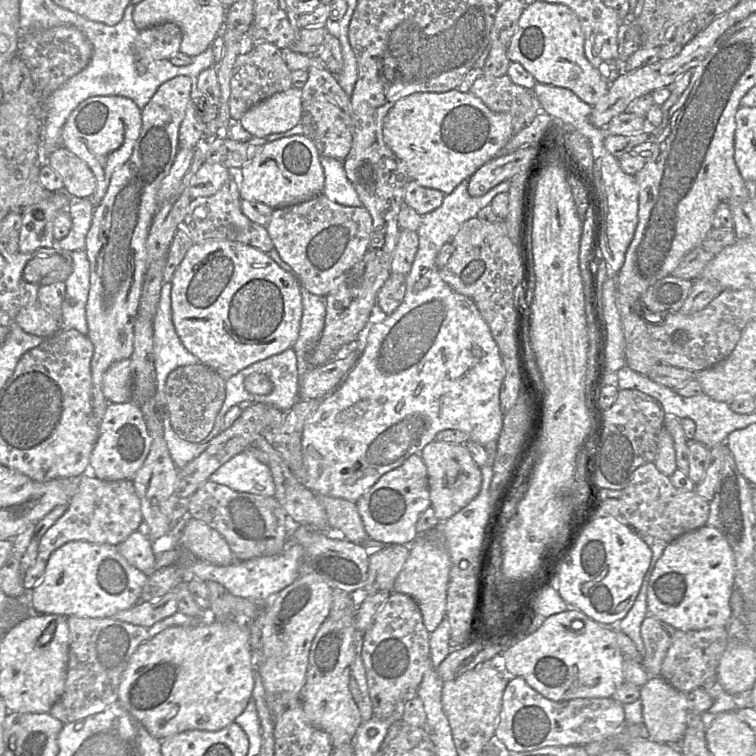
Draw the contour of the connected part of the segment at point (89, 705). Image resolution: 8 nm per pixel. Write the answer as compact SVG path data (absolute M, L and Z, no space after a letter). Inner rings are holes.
M69 616L70 633L67 676L60 698L49 713L63 724L96 714L117 701L118 686L131 655L150 638L150 630L113 617Z

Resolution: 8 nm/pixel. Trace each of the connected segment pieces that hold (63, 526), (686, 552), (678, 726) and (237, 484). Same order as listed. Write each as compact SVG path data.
M90 472L79 478L75 494L64 513L42 535L35 562L22 574L26 591L31 591L40 581L47 560L55 549L68 541L84 540L90 543L117 545L142 524L140 501L130 479L102 480Z
M705 525L668 542L650 576L648 612L676 630L727 627L732 618L730 598L734 588L733 551L718 529Z
M652 676L640 688L643 724L649 739L678 746L683 739L689 710L682 697L660 676Z
M248 451L233 456L212 473L209 480L238 492L264 497L275 495L270 468Z

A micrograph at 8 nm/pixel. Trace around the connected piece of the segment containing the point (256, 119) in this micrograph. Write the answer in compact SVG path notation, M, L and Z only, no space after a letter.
M295 87L276 93L246 111L239 123L258 139L286 132L301 121L301 96L301 90Z

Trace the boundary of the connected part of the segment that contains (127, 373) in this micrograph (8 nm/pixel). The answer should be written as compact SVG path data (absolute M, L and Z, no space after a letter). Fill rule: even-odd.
M131 358L113 363L103 376L102 391L109 403L133 402L133 365Z

